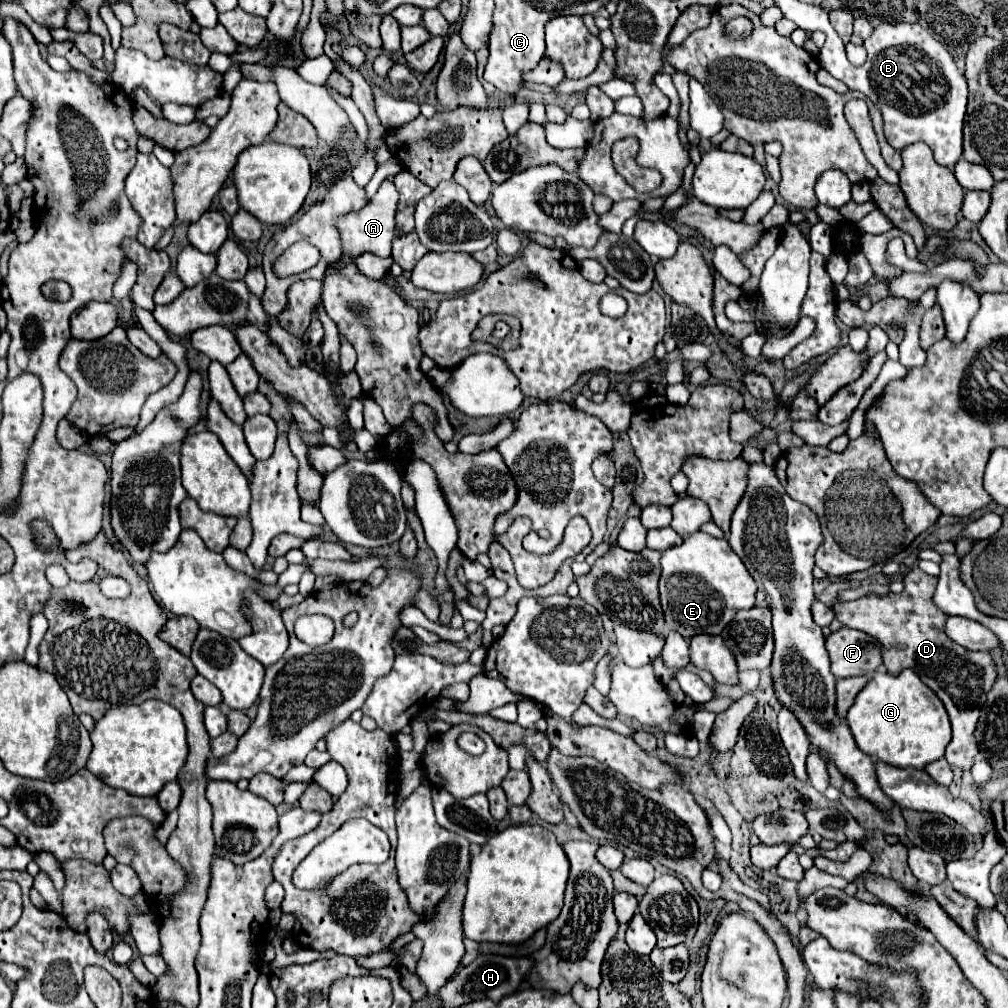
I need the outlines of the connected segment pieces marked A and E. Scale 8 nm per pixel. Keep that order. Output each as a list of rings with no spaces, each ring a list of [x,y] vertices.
[[[384,180],[376,192],[376,196],[358,212],[346,214],[344,218],[338,220],[338,230],[342,236],[342,246],[348,250],[352,256],[358,256],[362,252],[372,252],[380,258],[390,256],[390,244],[396,236],[394,232],[394,212],[396,212],[396,202],[398,202],[398,192],[392,180]]]
[[[698,530],[680,546],[662,552],[660,564],[660,600],[666,628],[680,632],[684,638],[696,634],[720,634],[738,610],[754,606],[756,582],[726,540],[712,538]]]

